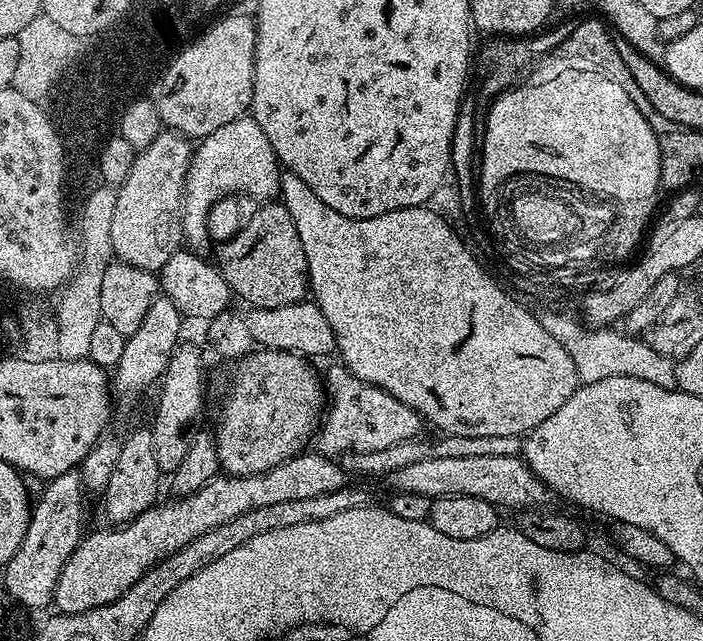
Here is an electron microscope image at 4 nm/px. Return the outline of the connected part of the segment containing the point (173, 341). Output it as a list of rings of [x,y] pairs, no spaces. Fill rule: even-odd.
[[[158,296],[138,330],[125,339],[122,356],[112,372],[112,396],[120,407],[134,405],[144,390],[152,387],[163,377],[173,350],[179,345],[180,330],[184,323],[179,310],[168,297]]]

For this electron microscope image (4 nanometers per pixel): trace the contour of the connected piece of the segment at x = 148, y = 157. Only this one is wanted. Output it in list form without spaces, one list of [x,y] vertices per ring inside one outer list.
[[[161,131],[150,146],[139,149],[133,155],[130,174],[126,174],[123,184],[119,185],[114,202],[114,219],[110,226],[110,242],[113,257],[119,263],[138,266],[147,272],[159,273],[170,262],[176,252],[181,251],[184,240],[184,175],[192,157],[193,145],[185,137],[171,131]]]

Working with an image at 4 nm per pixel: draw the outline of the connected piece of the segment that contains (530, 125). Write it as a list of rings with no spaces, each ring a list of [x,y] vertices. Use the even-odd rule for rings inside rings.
[[[570,70],[566,74],[558,74],[558,78],[550,78],[550,82],[528,82],[525,88],[515,86],[501,92],[491,101],[492,109],[488,112],[488,121],[482,124],[482,155],[478,160],[478,188],[486,191],[496,185],[500,176],[508,176],[515,168],[536,168],[536,172],[556,172],[556,176],[568,176],[568,180],[577,180],[579,184],[588,184],[588,188],[596,188],[596,192],[609,192],[611,196],[648,196],[648,192],[658,192],[660,188],[660,147],[656,141],[656,133],[647,124],[646,119],[638,112],[638,106],[626,98],[626,90],[610,82],[610,78],[602,78],[598,74],[590,74],[582,70]]]

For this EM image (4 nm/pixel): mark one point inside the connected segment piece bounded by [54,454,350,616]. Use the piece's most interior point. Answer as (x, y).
(105, 564)

